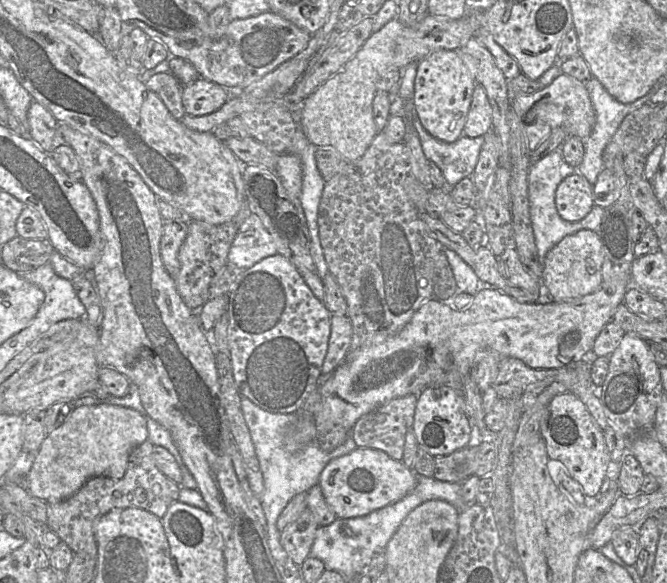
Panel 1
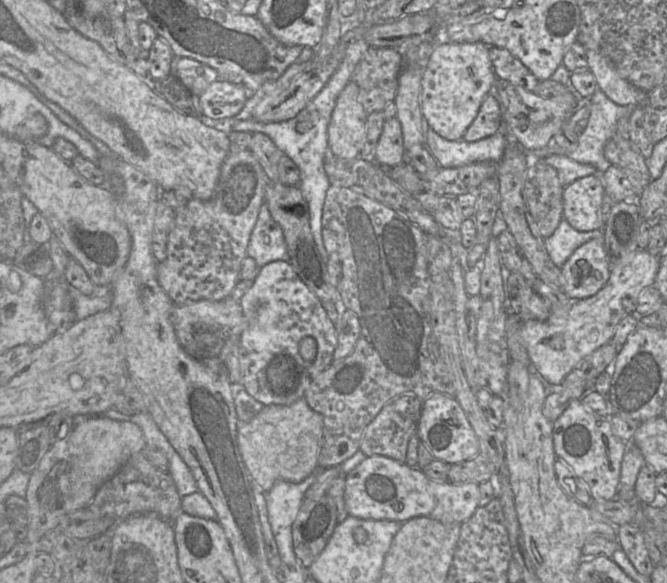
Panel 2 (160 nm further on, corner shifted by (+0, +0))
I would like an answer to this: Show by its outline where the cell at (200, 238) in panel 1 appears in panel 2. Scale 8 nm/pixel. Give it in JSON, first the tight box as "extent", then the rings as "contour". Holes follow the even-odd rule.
{"extent":[157,142,269,304],"contour":[[[231,142],[214,195],[208,200],[191,198],[184,207],[175,211],[175,224],[168,236],[167,257],[157,262],[158,283],[175,304],[199,300],[220,301],[230,296],[239,282],[241,264],[247,256],[247,246],[265,202],[265,191],[269,183],[267,174],[253,153]]]}

